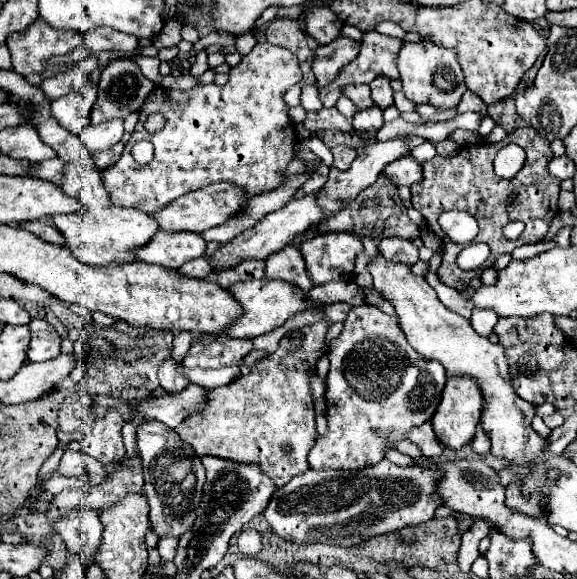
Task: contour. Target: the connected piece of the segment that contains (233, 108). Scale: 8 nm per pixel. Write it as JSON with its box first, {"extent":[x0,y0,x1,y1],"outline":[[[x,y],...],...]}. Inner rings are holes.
{"extent":[100,41,302,215],"outline":[[[264,41],[256,43],[256,47],[230,69],[230,79],[222,87],[214,83],[194,87],[190,89],[190,99],[184,93],[180,95],[180,91],[158,89],[142,105],[140,121],[122,157],[100,171],[110,201],[152,215],[164,209],[172,199],[218,181],[244,187],[248,199],[278,187],[286,179],[280,169],[296,157],[296,131],[288,119],[288,107],[282,95],[300,81],[302,71],[296,55]],[[152,113],[160,113],[166,119],[164,129],[158,133],[148,133],[144,129]],[[140,139],[150,139],[154,143],[156,153],[148,165],[136,163],[130,155],[130,147]]]}

